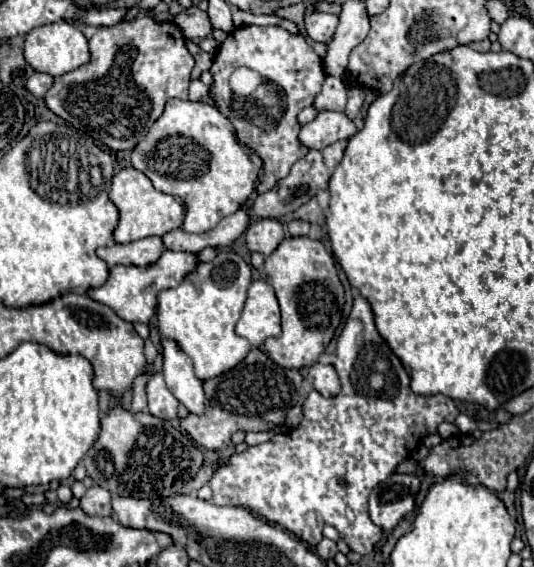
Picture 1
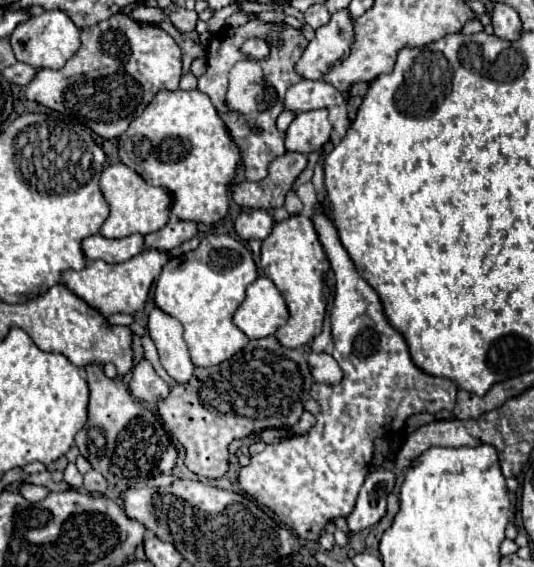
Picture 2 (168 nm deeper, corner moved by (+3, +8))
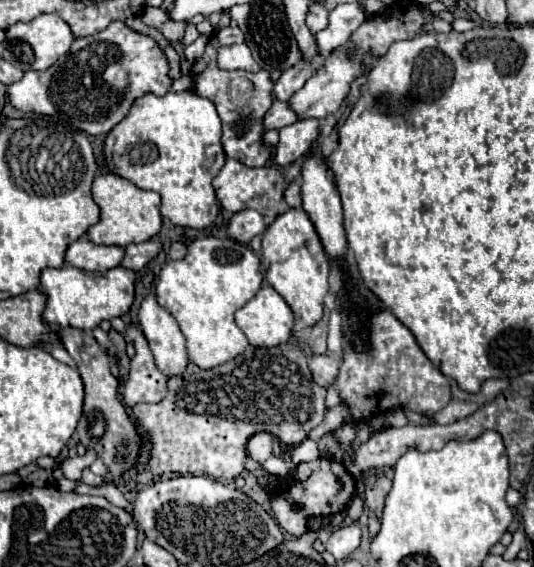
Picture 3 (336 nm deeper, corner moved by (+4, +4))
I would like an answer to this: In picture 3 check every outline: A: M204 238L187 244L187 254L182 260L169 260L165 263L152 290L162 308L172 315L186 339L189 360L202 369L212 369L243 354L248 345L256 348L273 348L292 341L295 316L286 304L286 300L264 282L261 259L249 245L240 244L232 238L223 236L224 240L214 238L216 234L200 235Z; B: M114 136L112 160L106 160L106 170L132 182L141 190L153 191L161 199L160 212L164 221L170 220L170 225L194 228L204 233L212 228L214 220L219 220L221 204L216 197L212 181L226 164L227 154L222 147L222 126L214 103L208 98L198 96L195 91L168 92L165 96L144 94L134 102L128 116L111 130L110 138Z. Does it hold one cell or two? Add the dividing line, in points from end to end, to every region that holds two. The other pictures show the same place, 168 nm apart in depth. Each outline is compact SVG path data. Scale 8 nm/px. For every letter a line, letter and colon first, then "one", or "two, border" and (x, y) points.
A: two, border (264, 282), (257, 292), (234, 314), (234, 322), (245, 335), (249, 344)
B: one

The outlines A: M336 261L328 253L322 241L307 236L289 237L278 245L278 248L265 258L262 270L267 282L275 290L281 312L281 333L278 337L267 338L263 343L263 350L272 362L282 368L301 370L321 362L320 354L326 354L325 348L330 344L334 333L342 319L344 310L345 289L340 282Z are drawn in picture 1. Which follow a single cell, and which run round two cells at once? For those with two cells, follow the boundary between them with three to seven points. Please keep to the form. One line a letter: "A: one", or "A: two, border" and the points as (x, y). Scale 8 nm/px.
A: one

